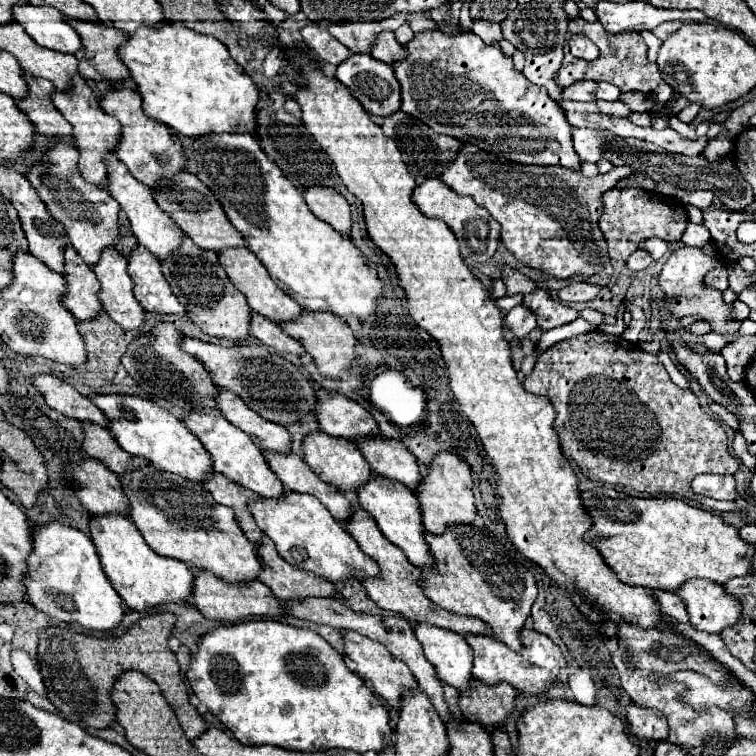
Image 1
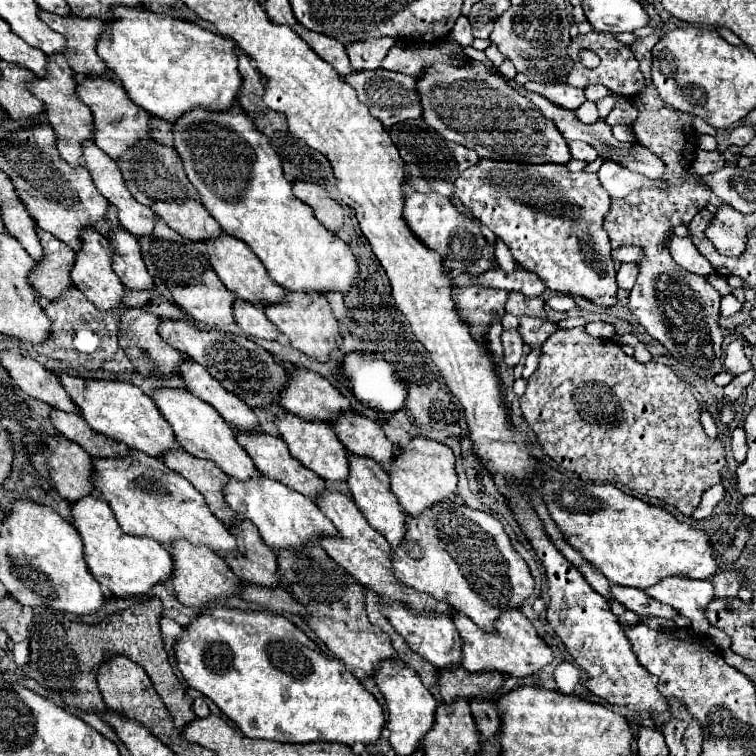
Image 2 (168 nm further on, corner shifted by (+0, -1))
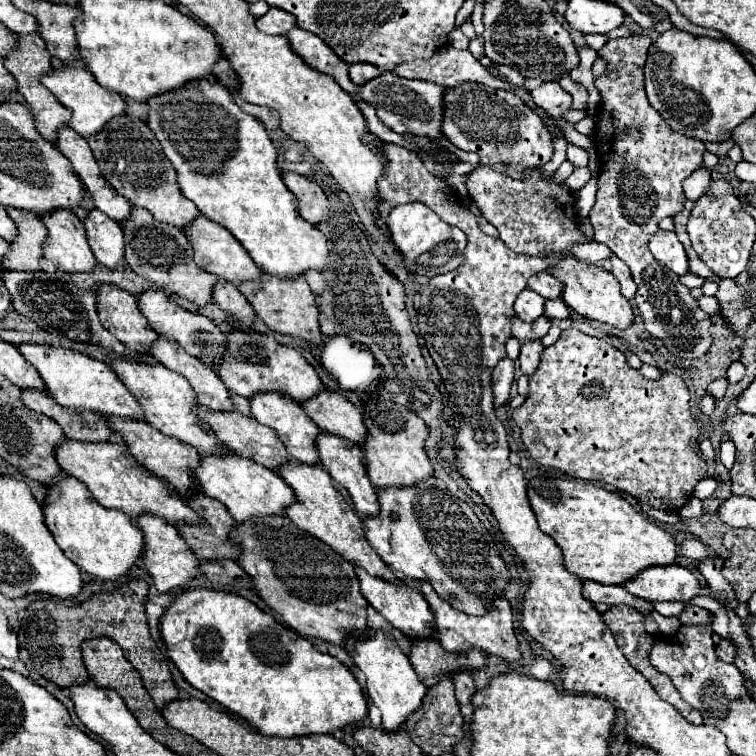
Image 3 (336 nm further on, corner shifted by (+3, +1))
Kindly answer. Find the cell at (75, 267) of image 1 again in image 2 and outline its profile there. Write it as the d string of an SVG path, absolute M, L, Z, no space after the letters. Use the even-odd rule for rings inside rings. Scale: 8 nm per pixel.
M38 229L38 235L44 247L44 259L36 263L36 269L30 273L28 281L40 297L58 301L72 289L70 269L74 267L76 253L64 241L58 241L58 237L42 229Z

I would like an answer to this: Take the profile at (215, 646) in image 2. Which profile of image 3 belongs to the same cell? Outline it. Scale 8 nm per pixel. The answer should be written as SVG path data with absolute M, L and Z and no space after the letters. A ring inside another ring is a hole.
M207 587L185 589L161 615L159 629L169 657L183 677L195 689L245 719L263 735L301 737L313 733L333 733L345 725L361 723L367 715L367 701L361 685L343 663L329 653L321 653L307 637L283 627L271 615L237 593Z

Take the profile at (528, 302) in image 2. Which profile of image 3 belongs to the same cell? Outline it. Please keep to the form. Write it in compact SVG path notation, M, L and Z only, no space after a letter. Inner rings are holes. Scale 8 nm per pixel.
M513 317L513 335L517 337L519 343L535 341L535 339L545 337L549 327L551 327L551 323L545 317L539 317L535 323L525 323L525 321Z

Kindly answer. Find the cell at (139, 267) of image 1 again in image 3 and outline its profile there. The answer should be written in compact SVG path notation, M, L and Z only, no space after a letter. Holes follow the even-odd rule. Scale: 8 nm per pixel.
M91 209L83 221L87 231L87 243L95 259L109 267L121 269L123 267L123 231L117 221L103 215L99 209Z

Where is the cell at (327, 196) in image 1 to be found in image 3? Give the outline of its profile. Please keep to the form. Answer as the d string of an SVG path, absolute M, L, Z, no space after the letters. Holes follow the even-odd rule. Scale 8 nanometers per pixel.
M283 173L283 183L291 189L291 193L299 201L299 213L309 223L319 223L329 213L329 201L323 193L323 189L313 183L311 179L299 175L299 173Z

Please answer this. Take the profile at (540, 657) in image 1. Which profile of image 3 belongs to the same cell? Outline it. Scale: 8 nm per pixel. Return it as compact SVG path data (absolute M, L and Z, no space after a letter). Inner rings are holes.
M421 583L421 591L435 615L433 621L433 635L437 637L437 641L447 649L447 651L467 651L471 647L481 649L485 653L497 655L501 659L507 661L519 661L521 659L521 651L515 639L515 631L513 631L513 613L511 613L511 605L505 597L495 599L495 603L491 603L491 607L487 607L487 615L483 617L473 617L467 615L459 609L455 609L451 603L447 603L433 587L431 583Z

